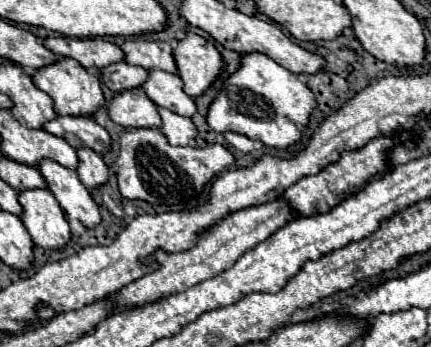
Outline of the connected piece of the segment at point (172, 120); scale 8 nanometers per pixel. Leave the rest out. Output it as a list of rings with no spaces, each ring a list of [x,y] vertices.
[[[159,108],[159,114],[161,114],[161,120],[163,120],[161,132],[167,136],[169,144],[187,146],[189,140],[193,140],[197,136],[197,128],[191,122],[191,118],[173,114],[171,110],[165,110],[165,108]]]

